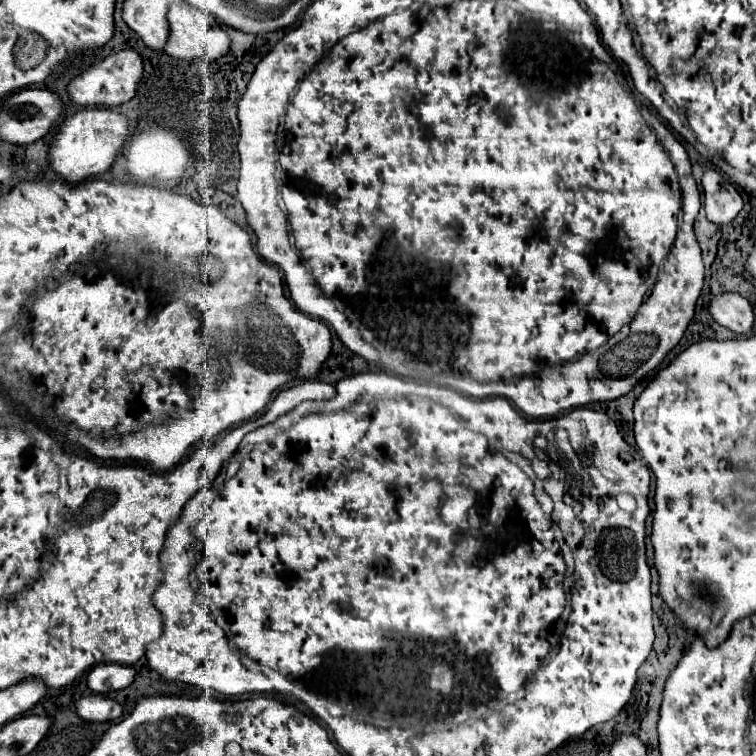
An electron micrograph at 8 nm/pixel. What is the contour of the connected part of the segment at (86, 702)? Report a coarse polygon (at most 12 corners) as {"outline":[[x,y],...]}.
{"outline":[[99,694],[75,702],[85,722],[111,722],[123,714],[115,700]]}

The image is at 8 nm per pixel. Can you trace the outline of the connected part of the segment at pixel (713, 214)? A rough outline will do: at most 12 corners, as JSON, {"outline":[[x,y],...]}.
{"outline":[[717,170],[705,172],[707,218],[729,224],[743,208],[737,188]]}

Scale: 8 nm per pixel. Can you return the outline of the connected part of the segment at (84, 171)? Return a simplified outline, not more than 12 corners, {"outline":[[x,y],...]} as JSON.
{"outline":[[103,108],[65,118],[49,166],[71,184],[109,170],[127,118]]}

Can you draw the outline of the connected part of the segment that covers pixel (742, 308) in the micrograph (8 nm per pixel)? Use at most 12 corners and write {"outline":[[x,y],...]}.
{"outline":[[735,292],[711,298],[707,310],[735,334],[753,326],[751,304]]}

